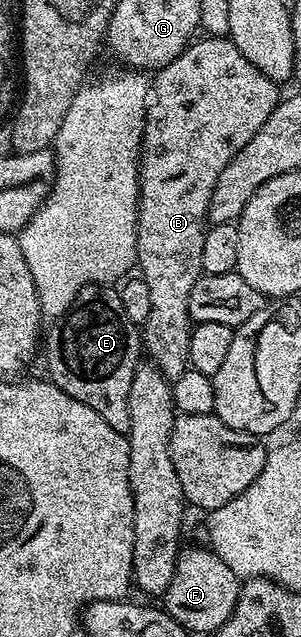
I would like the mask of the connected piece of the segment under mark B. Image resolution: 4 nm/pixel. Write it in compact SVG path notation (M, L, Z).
M199 37L169 65L154 72L147 88L143 146L139 157L139 205L135 229L137 267L149 285L149 321L141 324L141 347L146 358L169 381L189 370L191 314L189 293L203 274L201 249L207 210L213 189L231 158L269 121L269 113L279 104L280 88L257 69L227 37Z

